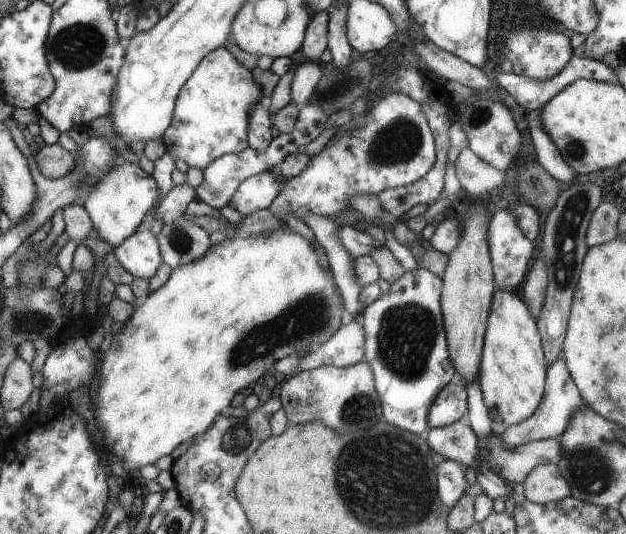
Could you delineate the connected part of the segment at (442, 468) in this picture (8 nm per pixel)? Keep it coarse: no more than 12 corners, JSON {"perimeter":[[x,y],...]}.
{"perimeter":[[453,459],[437,467],[438,497],[449,509],[467,487]]}

